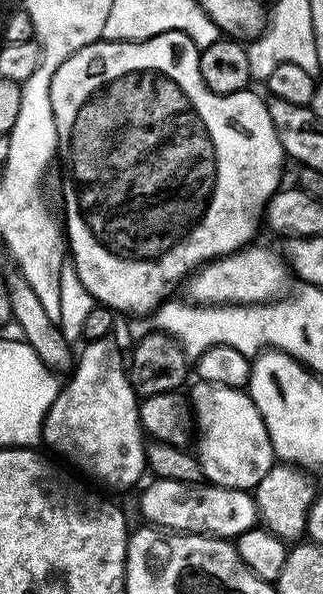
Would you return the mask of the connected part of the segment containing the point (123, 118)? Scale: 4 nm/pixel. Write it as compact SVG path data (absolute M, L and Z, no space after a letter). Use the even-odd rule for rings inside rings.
M165 31L165 32L164 32L164 33L162 33L162 34L161 34L161 35L157 35L157 36L156 36L156 37L150 37L150 38L149 38L149 39L145 39L145 40L144 40L144 41L105 41L105 40L102 40L102 39L100 39L100 40L98 40L98 41L94 41L94 42L93 42L93 43L92 43L92 44L91 44L91 45L86 45L86 46L85 46L85 47L81 47L81 51L77 51L77 52L76 52L76 53L74 53L74 54L73 54L73 55L69 55L69 59L65 59L65 63L61 63L61 67L57 67L57 75L53 75L53 79L52 79L52 80L51 80L51 102L52 102L52 103L53 103L53 115L54 115L54 116L55 116L55 122L56 122L56 123L57 123L57 139L58 139L58 140L59 140L59 151L58 151L58 154L57 154L57 157L58 157L58 160L59 160L59 161L60 161L60 162L61 162L61 161L62 161L62 160L63 160L63 205L64 205L64 207L65 207L65 208L67 208L67 221L66 221L66 217L65 217L65 236L66 236L66 238L67 238L67 240L68 240L68 242L69 242L69 253L70 253L70 256L71 256L71 257L72 257L72 258L73 258L73 265L74 265L74 261L75 261L75 269L76 269L76 271L77 271L77 272L79 272L79 281L80 281L80 283L81 283L81 284L83 284L83 285L84 285L84 287L85 287L85 288L87 288L87 289L88 289L88 291L89 291L89 292L91 292L91 293L92 293L92 295L93 295L93 296L95 296L95 298L94 298L94 300L95 300L95 301L96 301L96 302L98 302L98 304L100 304L100 305L107 305L107 306L109 306L109 308L110 308L110 309L114 309L114 310L116 310L116 311L118 311L118 312L119 312L119 313L120 313L120 314L123 314L123 313L144 313L144 315L150 315L150 314L152 314L152 313L154 313L154 312L155 312L155 310L156 310L156 309L158 309L158 308L159 308L159 306L160 306L160 305L162 305L162 304L163 304L163 302L164 302L164 301L166 301L166 300L168 300L168 298L170 298L170 297L171 297L171 296L172 296L172 294L174 294L174 293L171 293L171 292L173 292L173 291L174 291L174 289L175 289L175 285L179 285L179 286L182 286L182 285L183 285L183 284L184 284L184 282L186 282L186 280L187 280L187 278L188 278L188 277L190 277L190 276L191 276L191 274L192 274L192 273L194 273L194 272L195 272L195 270L197 270L197 269L199 269L199 268L201 268L201 267L202 267L202 266L203 266L203 265L205 265L205 264L207 264L207 262L208 262L208 261L216 261L216 259L217 259L217 258L219 258L219 257L224 257L224 256L225 256L225 255L229 255L229 254L230 254L230 253L235 253L235 252L237 252L237 251L238 251L238 250L239 250L239 249L245 249L245 248L247 248L247 246L248 246L248 245L250 245L250 244L252 244L252 242L254 242L254 241L255 241L255 240L256 240L256 237L255 237L255 232L257 232L257 231L258 231L258 229L259 229L259 225L260 225L260 229L261 229L261 222L262 222L262 221L263 221L263 220L264 220L264 217L265 217L265 210L266 210L266 207L267 207L267 203L268 203L268 201L270 201L270 199L271 199L271 197L272 197L272 196L273 196L273 194L274 194L274 193L277 193L277 192L279 192L279 190L280 190L280 188L281 188L281 186L282 186L282 185L283 185L283 184L284 184L284 181L283 181L283 161L284 161L284 162L285 162L285 154L284 154L284 151L283 151L283 148L282 148L282 147L281 147L281 139L277 139L277 131L276 131L276 130L275 130L275 128L274 128L274 127L273 127L273 119L269 119L269 111L268 111L268 110L267 110L267 101L266 101L266 100L264 100L264 98L262 98L262 99L261 99L261 98L259 98L259 97L258 97L258 95L257 95L257 94L255 94L255 93L251 93L251 92L252 92L252 90L251 90L251 89L250 89L250 88L246 88L246 89L243 89L243 90L239 90L239 91L237 91L237 92L236 92L236 93L233 93L233 94L217 94L217 93L214 93L214 92L213 92L213 90L210 90L210 89L209 89L209 87L207 87L207 86L206 86L206 83L205 83L205 80L204 80L204 79L203 79L203 78L202 78L202 77L201 77L201 63L200 63L200 62L199 62L199 54L200 54L200 50L199 50L199 49L198 49L198 47L197 47L197 46L196 46L196 45L195 45L195 44L194 44L194 43L193 43L193 39L189 39L189 35L185 35L185 34L184 34L184 33L182 33L182 32L181 32L181 31Z

